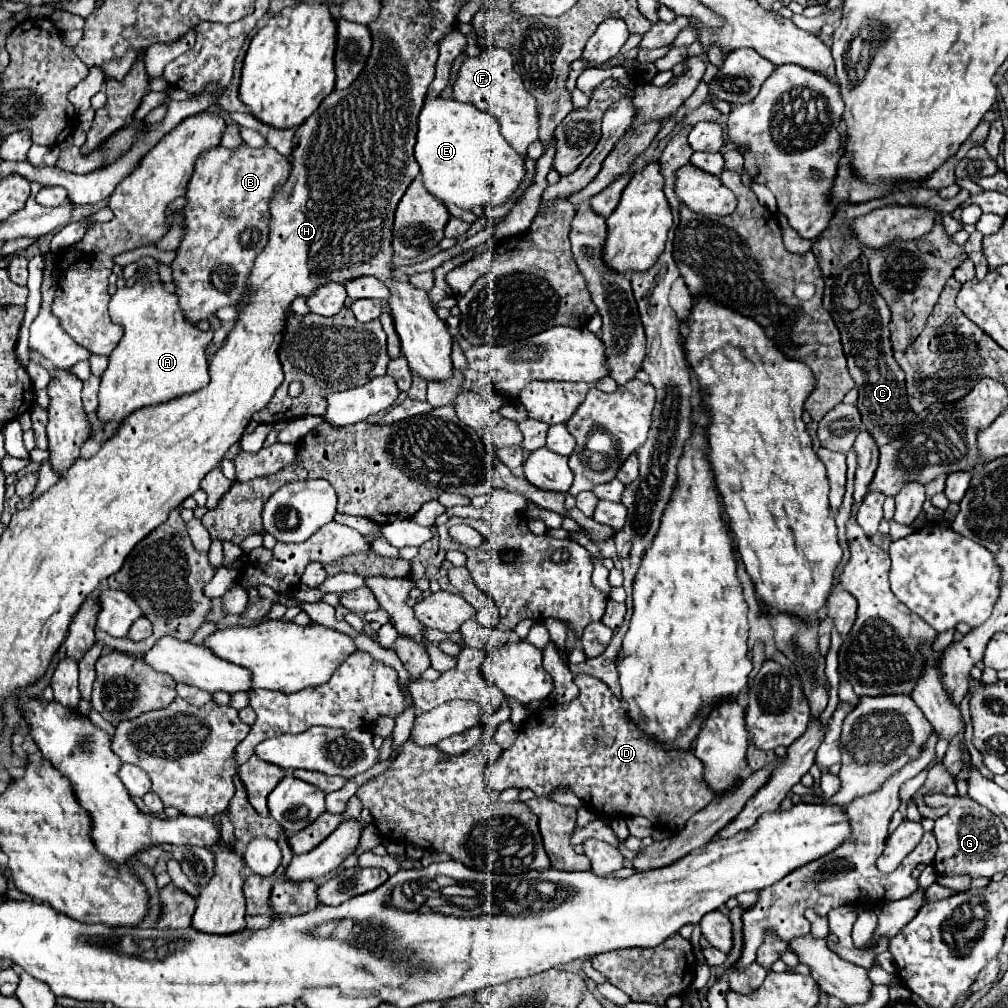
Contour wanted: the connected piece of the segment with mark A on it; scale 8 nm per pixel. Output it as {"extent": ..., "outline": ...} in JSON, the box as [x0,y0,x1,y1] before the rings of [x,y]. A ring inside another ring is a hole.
{"extent":[96,267,223,425],"outline":[[[140,267],[140,271],[150,273],[150,287],[142,283],[122,287],[110,299],[110,317],[124,327],[124,335],[110,353],[110,363],[100,383],[100,405],[96,413],[102,425],[122,423],[136,409],[200,391],[210,377],[204,349],[213,337],[213,330],[223,325],[218,318],[210,317],[207,332],[192,327],[178,309],[178,297],[168,293],[158,281],[156,267]]]}

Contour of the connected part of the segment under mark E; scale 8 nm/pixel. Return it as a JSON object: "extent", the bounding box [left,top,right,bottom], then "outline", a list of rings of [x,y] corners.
{"extent":[414,97,526,209],"outline":[[[440,97],[426,99],[418,117],[418,137],[416,137],[414,157],[418,157],[424,187],[442,203],[452,203],[460,209],[504,205],[514,197],[516,189],[520,187],[526,175],[524,155],[510,149],[492,113],[484,113],[470,103],[460,103],[454,99],[440,99]]]}

